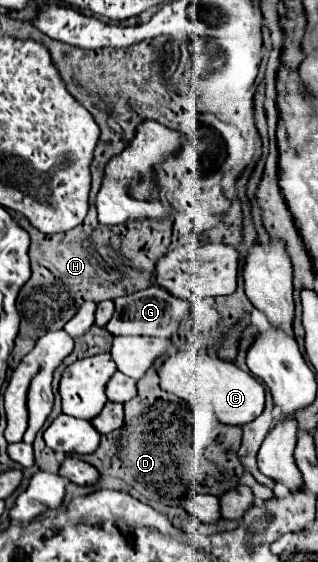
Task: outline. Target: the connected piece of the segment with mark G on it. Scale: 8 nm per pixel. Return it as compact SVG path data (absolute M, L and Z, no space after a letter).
M149 286L145 290L139 290L135 294L123 296L115 300L115 312L111 320L105 324L105 330L113 336L157 336L157 338L169 338L189 316L189 302L173 298L171 294L165 294L165 290L157 286Z

